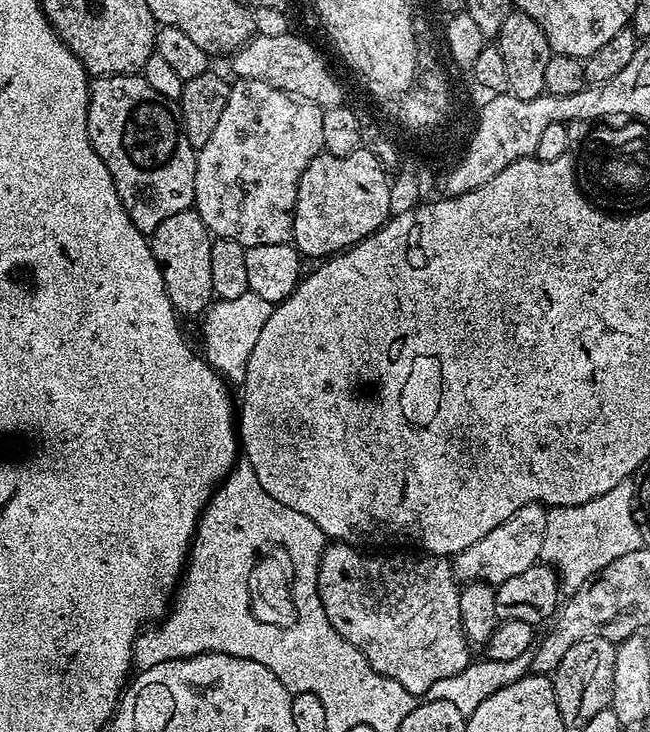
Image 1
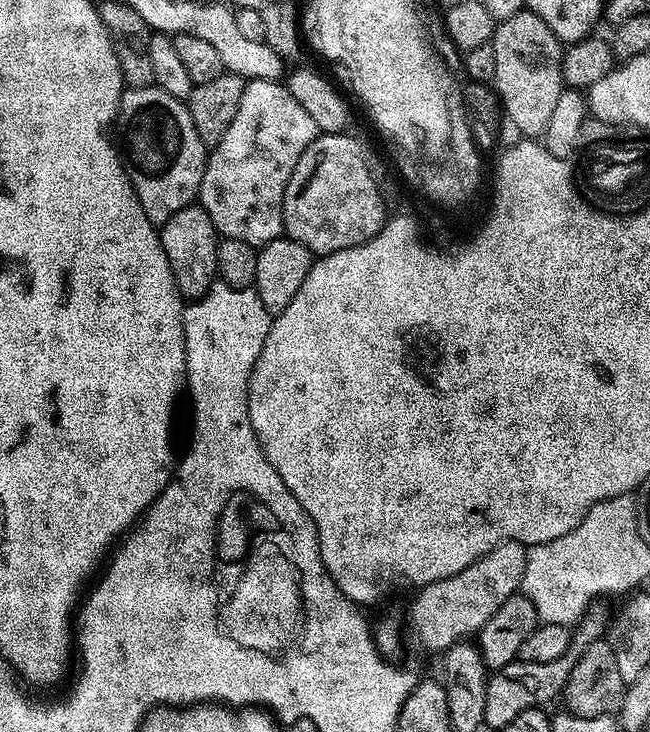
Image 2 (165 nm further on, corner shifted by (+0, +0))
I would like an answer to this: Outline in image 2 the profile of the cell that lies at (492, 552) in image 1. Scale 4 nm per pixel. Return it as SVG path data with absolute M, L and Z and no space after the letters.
M507 540L490 550L478 562L466 566L450 578L442 578L415 593L416 601L408 612L408 628L412 636L428 652L442 654L455 644L467 641L506 602L506 598L521 591L520 583L526 570L528 557L525 545Z

